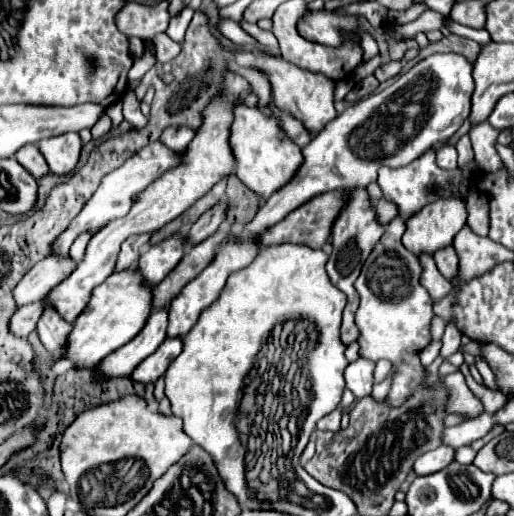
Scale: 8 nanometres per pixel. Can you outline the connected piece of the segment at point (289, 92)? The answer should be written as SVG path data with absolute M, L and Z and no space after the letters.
M265 56L253 64L255 68L263 70L269 76L271 88L273 88L273 102L277 108L285 110L287 114L293 114L299 122L305 122L305 128L311 136L319 134L327 122L331 122L337 116L337 110L333 106L333 88L335 82L325 78L323 74L313 74L307 70L301 70L293 66L291 62L277 58L277 56Z

